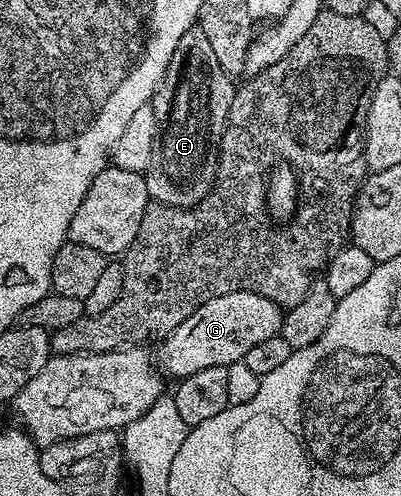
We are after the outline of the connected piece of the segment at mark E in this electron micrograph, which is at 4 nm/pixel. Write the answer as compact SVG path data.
M193 27L178 39L178 47L166 67L166 75L156 88L150 102L156 116L156 142L154 155L146 174L148 196L157 205L169 205L172 209L190 209L200 204L216 183L216 172L220 162L220 144L224 128L228 126L230 107L234 103L237 86L233 78L222 71L218 58L210 47L206 35L198 27Z

